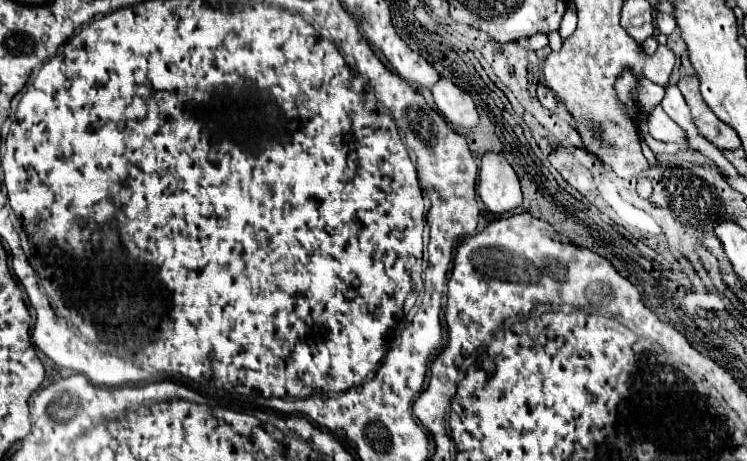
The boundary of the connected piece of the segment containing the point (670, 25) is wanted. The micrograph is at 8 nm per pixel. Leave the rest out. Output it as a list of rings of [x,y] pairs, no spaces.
[[[658,13],[656,23],[658,23],[658,27],[660,27],[660,33],[664,33],[664,35],[670,35],[670,33],[676,29],[676,19],[674,19],[674,15]]]

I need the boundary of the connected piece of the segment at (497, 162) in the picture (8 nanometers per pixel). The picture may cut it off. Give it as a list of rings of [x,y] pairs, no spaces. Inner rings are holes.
[[[490,151],[482,155],[478,195],[492,213],[506,213],[522,203],[520,181],[502,155]]]

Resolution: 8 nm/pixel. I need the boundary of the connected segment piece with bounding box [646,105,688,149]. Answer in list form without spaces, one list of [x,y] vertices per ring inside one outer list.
[[[656,105],[648,113],[646,125],[648,125],[648,133],[656,141],[668,141],[668,143],[676,143],[680,149],[688,149],[686,139],[684,139],[684,131],[664,113],[664,109],[660,105]]]

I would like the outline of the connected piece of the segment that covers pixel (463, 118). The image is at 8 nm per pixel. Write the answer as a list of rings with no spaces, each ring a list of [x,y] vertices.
[[[440,77],[436,85],[432,85],[432,97],[436,101],[438,111],[454,129],[474,129],[478,125],[478,113],[472,103],[472,97],[456,87],[450,79]]]

